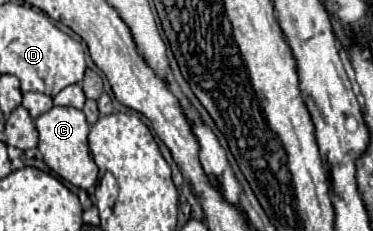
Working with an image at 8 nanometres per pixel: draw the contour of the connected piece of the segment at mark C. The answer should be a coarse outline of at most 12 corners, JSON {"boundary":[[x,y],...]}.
{"boundary":[[76,107],[36,117],[44,163],[80,189],[96,185],[90,125]]}

